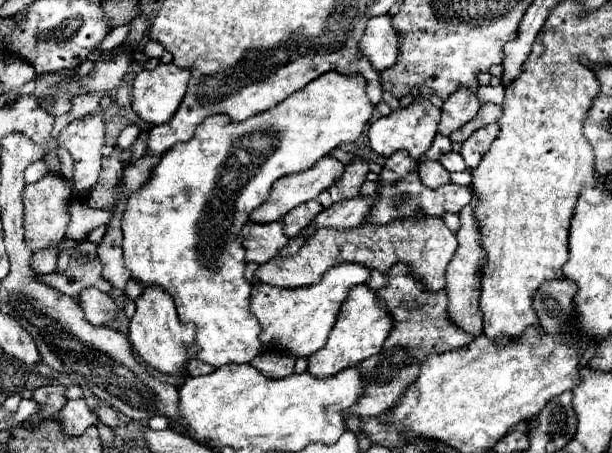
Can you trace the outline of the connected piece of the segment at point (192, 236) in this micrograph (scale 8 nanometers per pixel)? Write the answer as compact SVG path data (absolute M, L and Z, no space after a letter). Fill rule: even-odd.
M326 72L274 108L242 122L232 122L226 114L210 116L196 128L190 140L174 144L152 168L148 182L130 194L122 216L126 268L144 286L162 286L174 298L180 322L196 326L194 358L218 368L226 362L250 362L268 350L260 340L262 326L250 312L252 284L244 276L246 262L240 230L250 212L270 196L272 184L278 178L312 168L336 146L352 142L362 134L374 108L364 86L366 80L362 76Z

